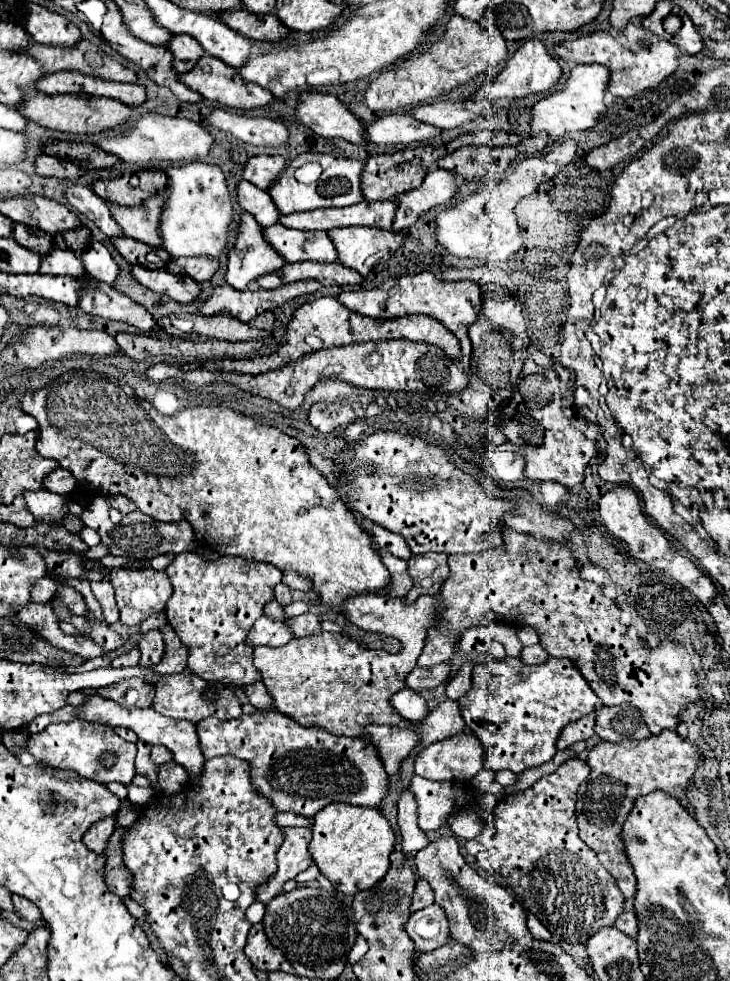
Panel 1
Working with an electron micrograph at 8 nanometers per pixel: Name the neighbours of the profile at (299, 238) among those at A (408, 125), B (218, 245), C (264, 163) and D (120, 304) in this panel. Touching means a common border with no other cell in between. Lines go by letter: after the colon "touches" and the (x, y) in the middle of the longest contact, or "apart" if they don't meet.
A: apart
B: apart
C: apart
D: apart

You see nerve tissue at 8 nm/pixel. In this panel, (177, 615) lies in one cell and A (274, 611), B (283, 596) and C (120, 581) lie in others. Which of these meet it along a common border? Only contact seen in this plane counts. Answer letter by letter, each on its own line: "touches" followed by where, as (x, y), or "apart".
A: touches (264, 604)
B: touches (273, 589)
C: touches (171, 586)

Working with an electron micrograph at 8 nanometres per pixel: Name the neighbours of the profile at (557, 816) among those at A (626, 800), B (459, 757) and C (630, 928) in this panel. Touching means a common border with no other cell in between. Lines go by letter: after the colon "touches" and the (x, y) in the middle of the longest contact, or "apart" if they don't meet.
A: touches (587, 844)
B: apart
C: touches (619, 915)

